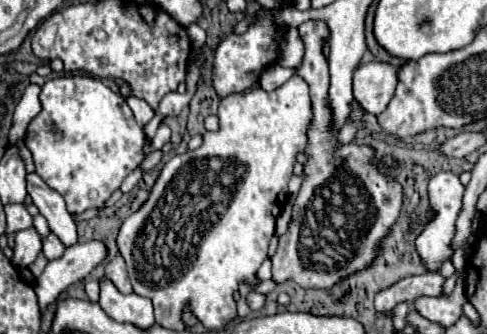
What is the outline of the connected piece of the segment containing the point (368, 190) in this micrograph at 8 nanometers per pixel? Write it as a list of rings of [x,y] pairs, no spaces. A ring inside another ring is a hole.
[[[309,20],[299,26],[301,40],[305,44],[305,58],[297,74],[309,84],[311,90],[311,108],[313,118],[307,130],[307,148],[305,148],[305,168],[303,168],[303,184],[295,198],[291,222],[287,232],[279,236],[279,246],[273,256],[273,280],[277,284],[285,280],[293,280],[303,288],[333,288],[343,278],[349,278],[373,264],[373,260],[381,252],[383,240],[391,234],[403,206],[403,188],[401,184],[385,174],[379,166],[373,164],[375,148],[367,144],[339,144],[337,132],[333,128],[333,108],[329,104],[329,68],[327,60],[321,52],[323,40],[329,38],[329,28],[321,20]]]

